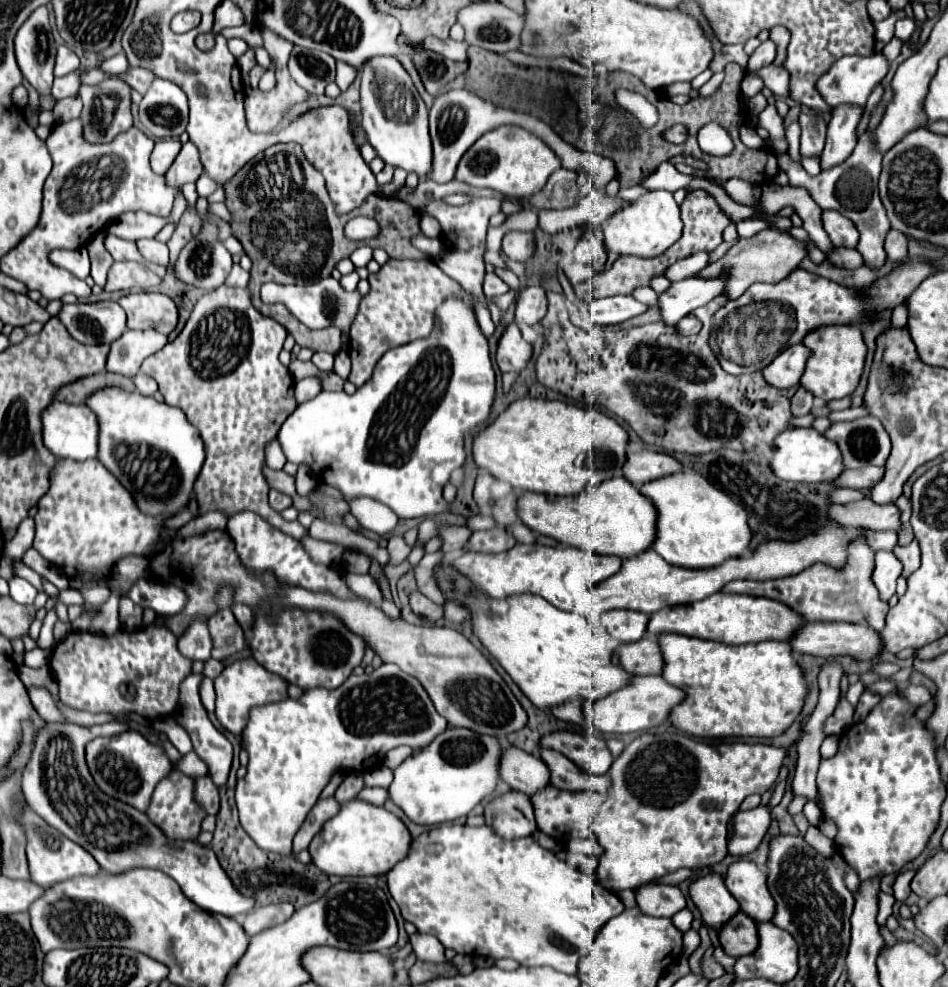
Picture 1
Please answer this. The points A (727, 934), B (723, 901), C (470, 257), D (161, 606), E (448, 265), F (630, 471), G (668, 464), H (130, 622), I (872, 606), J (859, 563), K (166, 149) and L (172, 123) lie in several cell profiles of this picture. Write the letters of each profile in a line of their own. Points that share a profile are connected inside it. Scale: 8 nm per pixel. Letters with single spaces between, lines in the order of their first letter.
A
B
C E
D
F G
H
I J
K
L

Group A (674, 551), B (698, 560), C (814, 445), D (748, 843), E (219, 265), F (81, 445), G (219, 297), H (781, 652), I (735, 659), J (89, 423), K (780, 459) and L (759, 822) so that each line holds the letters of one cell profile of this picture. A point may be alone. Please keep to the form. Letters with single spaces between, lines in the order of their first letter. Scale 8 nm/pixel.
A B
C K
D L
E
F J
G
H I

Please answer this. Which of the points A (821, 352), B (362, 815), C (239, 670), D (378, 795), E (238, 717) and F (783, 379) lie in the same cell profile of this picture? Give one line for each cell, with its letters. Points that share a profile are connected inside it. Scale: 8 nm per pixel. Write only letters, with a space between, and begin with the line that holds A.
A
B
C E
D
F

